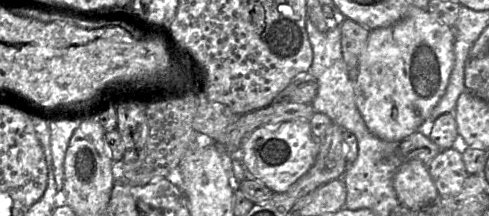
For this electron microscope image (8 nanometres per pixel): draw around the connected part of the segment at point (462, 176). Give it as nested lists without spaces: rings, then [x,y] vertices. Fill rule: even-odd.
[[[456,148],[441,151],[429,163],[428,170],[439,197],[458,194],[469,176],[462,153]]]

